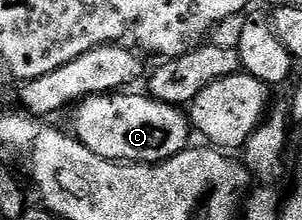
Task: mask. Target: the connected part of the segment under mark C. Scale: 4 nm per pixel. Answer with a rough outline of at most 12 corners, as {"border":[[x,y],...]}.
{"border":[[93,94],[72,133],[109,162],[151,166],[191,145],[185,109]]}

